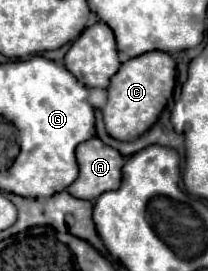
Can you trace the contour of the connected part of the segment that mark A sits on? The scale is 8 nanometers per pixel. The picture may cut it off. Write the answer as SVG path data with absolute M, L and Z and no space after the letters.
M92 137L76 147L76 161L80 175L66 189L72 197L94 201L102 193L120 187L124 157L110 145L104 145L98 137Z

